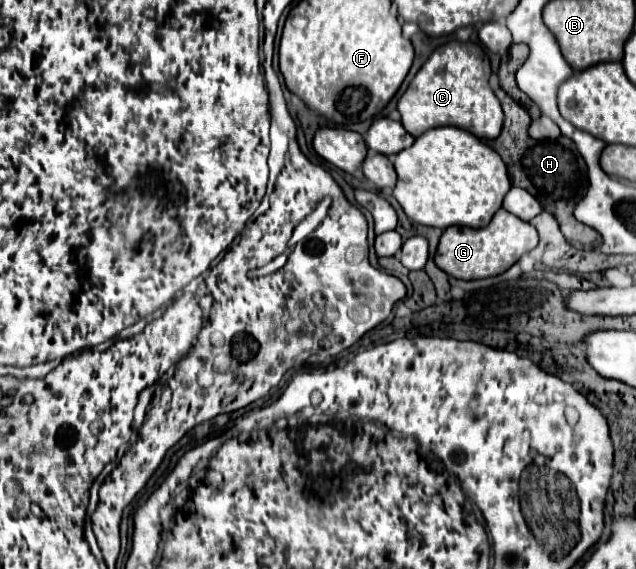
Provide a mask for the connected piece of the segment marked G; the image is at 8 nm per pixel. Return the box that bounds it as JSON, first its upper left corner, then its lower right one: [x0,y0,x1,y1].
[436,209,538,279]

